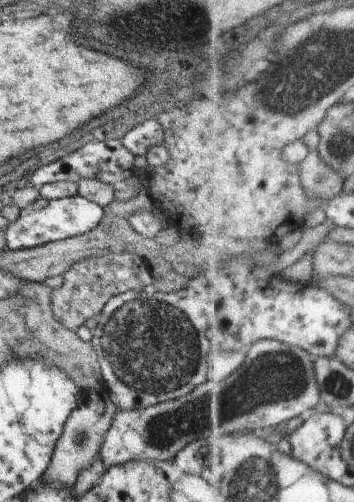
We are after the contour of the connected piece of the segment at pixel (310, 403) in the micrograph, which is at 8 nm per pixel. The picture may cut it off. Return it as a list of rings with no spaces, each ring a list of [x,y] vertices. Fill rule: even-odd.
[[[264,338],[264,340],[258,340],[256,344],[252,344],[250,348],[247,349],[247,359],[244,365],[240,367],[240,370],[234,372],[234,374],[227,378],[224,382],[208,382],[197,386],[192,392],[189,392],[187,395],[181,396],[177,399],[172,399],[169,401],[164,401],[162,404],[149,406],[143,409],[132,409],[131,411],[120,411],[113,416],[109,431],[105,436],[104,442],[101,443],[101,459],[105,464],[105,468],[109,469],[114,465],[124,464],[125,462],[130,461],[165,461],[168,459],[173,459],[176,456],[176,453],[183,449],[187,444],[190,444],[192,441],[208,438],[209,436],[222,436],[226,434],[234,433],[253,433],[254,430],[264,430],[264,428],[272,428],[272,426],[280,426],[308,410],[314,412],[314,408],[320,404],[322,400],[322,391],[321,384],[319,383],[317,377],[317,368],[316,368],[316,358],[314,358],[311,352],[305,350],[305,348],[292,346],[282,342],[281,340],[274,338]]]

